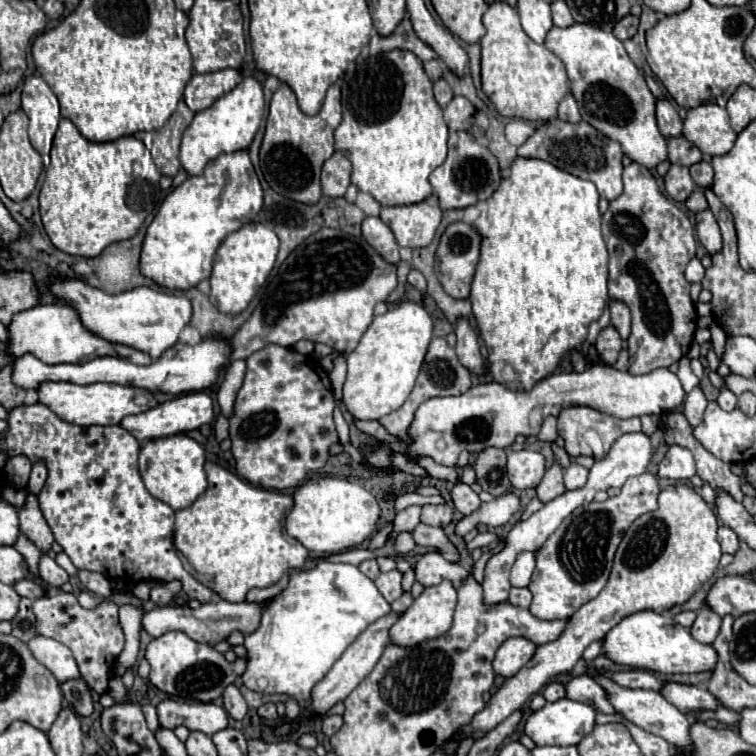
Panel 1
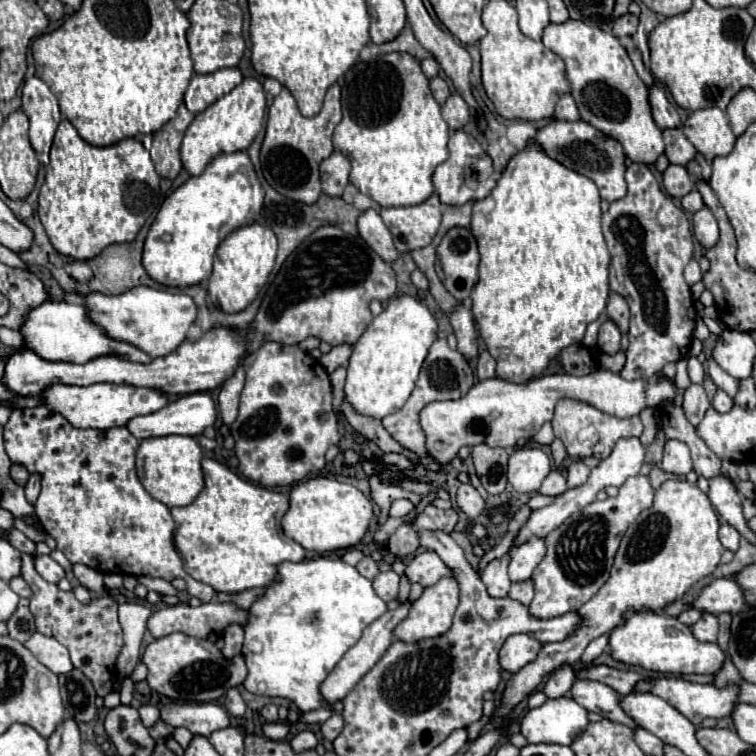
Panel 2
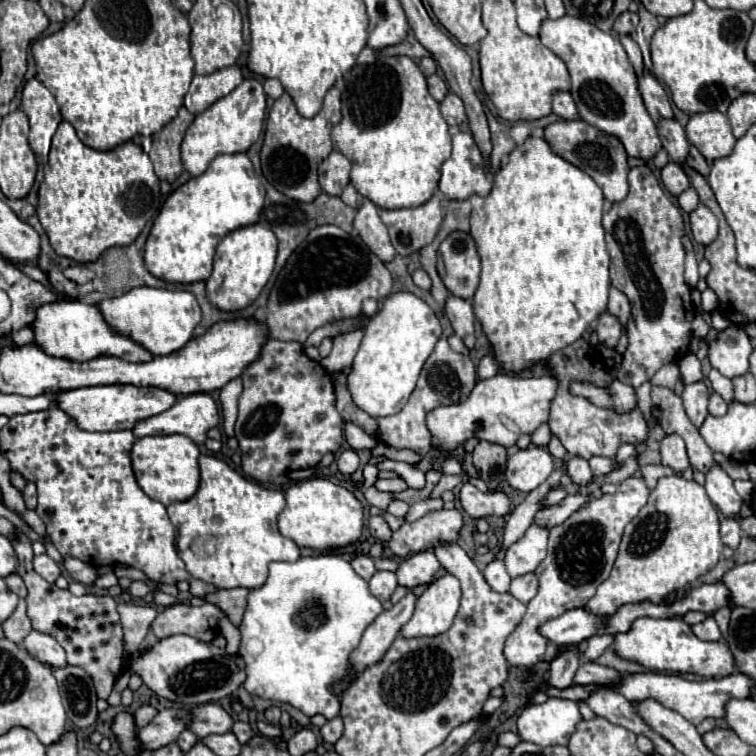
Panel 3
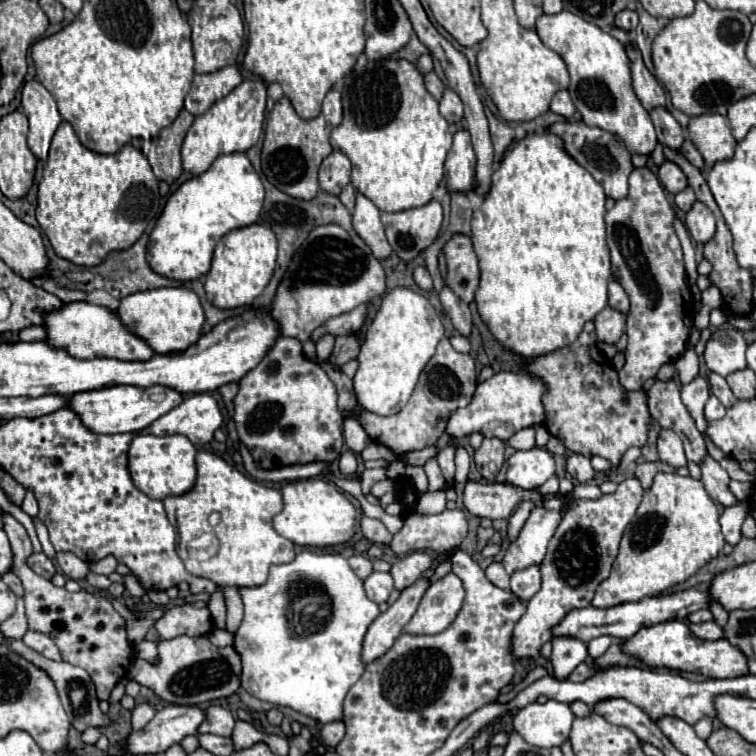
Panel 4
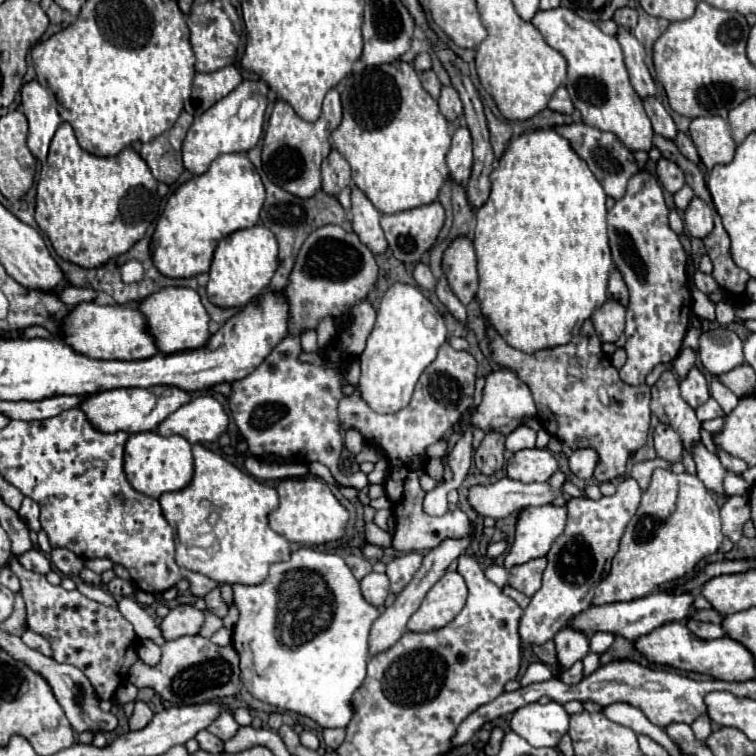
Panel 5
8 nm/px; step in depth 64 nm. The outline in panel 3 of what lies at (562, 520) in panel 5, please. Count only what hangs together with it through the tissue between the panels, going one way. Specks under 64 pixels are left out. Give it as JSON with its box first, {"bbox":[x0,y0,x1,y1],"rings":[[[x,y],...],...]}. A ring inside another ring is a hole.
{"bbox":[506,524,548,578],"rings":[[[532,524],[526,534],[514,542],[506,552],[506,570],[512,578],[530,574],[536,570],[536,566],[546,558],[546,542],[548,542],[548,530]]]}

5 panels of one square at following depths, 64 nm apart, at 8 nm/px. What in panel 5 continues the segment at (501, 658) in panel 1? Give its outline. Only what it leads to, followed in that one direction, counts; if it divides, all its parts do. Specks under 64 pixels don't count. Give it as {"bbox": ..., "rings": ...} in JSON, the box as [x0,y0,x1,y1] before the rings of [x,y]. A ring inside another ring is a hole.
{"bbox":[518,476,642,648],"rings":[[[626,476],[626,480],[618,484],[614,496],[604,496],[596,502],[590,498],[568,500],[566,530],[554,540],[554,546],[546,554],[548,566],[544,570],[542,588],[532,596],[528,608],[524,610],[524,616],[520,618],[518,632],[522,648],[528,648],[532,644],[540,646],[546,640],[552,640],[554,634],[562,626],[566,626],[574,614],[586,610],[592,604],[594,588],[610,572],[610,564],[614,554],[618,552],[622,532],[640,504],[640,494],[642,490],[638,482]]]}

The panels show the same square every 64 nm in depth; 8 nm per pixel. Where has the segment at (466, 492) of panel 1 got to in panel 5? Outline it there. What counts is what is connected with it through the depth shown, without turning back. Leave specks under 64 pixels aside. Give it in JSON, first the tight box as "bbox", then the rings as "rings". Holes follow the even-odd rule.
{"bbox":[468,470,566,520],"rings":[[[558,470],[548,482],[532,482],[532,484],[522,484],[522,482],[516,482],[516,480],[510,480],[508,476],[504,476],[502,480],[494,482],[494,484],[486,484],[486,486],[472,486],[468,490],[468,502],[470,506],[480,514],[480,516],[490,516],[494,520],[498,518],[506,518],[510,514],[516,514],[520,508],[526,508],[526,506],[544,506],[544,504],[550,504],[556,496],[562,494],[560,486],[562,482],[566,480],[566,476]]]}

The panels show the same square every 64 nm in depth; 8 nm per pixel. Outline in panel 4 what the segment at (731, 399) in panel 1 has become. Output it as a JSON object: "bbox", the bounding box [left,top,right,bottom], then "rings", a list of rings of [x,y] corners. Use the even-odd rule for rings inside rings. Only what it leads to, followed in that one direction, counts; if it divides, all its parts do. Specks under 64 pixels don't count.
{"bbox":[704,394,726,420],"rings":[[[712,394],[710,400],[708,400],[708,404],[706,404],[706,408],[704,408],[704,412],[706,412],[706,420],[718,420],[718,418],[724,418],[726,408],[724,408],[724,406],[720,404],[720,400]]]}

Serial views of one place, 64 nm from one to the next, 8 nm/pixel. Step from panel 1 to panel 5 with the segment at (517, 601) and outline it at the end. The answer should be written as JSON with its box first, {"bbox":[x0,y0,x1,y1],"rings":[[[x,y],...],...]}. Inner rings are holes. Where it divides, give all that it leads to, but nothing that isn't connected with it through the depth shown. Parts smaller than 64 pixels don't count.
{"bbox":[508,558,546,596],"rings":[[[536,558],[536,560],[530,560],[522,566],[514,566],[510,570],[508,584],[526,596],[532,596],[540,588],[544,568],[546,568],[546,558]]]}

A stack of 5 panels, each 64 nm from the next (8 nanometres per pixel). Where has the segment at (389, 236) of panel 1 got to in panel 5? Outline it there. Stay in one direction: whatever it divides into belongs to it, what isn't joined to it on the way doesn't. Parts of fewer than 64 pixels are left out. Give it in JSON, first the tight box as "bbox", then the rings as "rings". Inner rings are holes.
{"bbox":[352,190,388,254],"rings":[[[352,190],[352,226],[358,238],[374,252],[384,254],[388,244],[384,238],[384,232],[380,228],[380,212],[374,208],[374,204],[364,196],[362,190]]]}

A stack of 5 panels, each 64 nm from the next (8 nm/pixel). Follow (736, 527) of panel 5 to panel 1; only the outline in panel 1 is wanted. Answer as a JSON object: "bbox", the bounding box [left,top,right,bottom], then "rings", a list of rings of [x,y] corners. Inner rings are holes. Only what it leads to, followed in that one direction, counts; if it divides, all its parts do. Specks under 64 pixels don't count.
{"bbox":[718,526,738,554],"rings":[[[720,526],[718,528],[718,542],[722,546],[722,552],[726,554],[736,554],[738,550],[738,536],[734,530],[730,530],[728,526]]]}

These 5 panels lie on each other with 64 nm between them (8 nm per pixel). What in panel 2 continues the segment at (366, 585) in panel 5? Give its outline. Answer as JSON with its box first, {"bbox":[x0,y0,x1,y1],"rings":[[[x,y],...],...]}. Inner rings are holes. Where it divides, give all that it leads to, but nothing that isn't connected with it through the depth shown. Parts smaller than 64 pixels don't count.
{"bbox":[374,570,400,602],"rings":[[[390,570],[390,572],[380,572],[374,580],[374,590],[376,594],[384,600],[384,602],[390,602],[390,600],[396,600],[398,598],[398,584],[400,584],[400,576]]]}

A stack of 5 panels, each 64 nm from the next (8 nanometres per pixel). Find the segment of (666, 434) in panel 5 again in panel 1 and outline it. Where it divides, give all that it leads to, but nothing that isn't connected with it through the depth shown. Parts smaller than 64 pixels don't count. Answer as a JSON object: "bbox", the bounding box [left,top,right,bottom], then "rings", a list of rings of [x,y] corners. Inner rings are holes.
{"bbox":[658,444,696,480],"rings":[[[676,444],[670,446],[664,460],[660,462],[658,476],[670,480],[690,480],[694,474],[696,474],[696,464],[690,450]]]}

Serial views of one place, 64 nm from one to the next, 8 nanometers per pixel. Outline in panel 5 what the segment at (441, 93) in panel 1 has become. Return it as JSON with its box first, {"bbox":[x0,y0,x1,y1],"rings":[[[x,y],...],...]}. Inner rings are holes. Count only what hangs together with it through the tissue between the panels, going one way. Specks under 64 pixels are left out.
{"bbox":[420,70,442,98],"rings":[[[426,70],[426,72],[420,74],[420,78],[422,78],[422,86],[430,92],[430,96],[432,98],[438,98],[440,96],[440,88],[442,88],[438,76],[432,70]]]}

